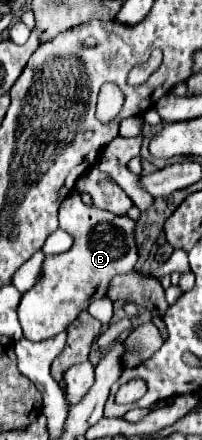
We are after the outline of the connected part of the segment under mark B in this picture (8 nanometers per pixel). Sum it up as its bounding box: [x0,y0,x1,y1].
[18,201,138,341]

